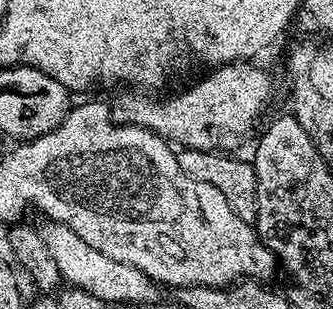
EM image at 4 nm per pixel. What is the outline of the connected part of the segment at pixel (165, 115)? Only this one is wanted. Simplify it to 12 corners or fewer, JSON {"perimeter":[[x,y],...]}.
{"perimeter":[[255,63],[167,95],[119,91],[119,125],[175,147],[235,151],[271,97]]}

